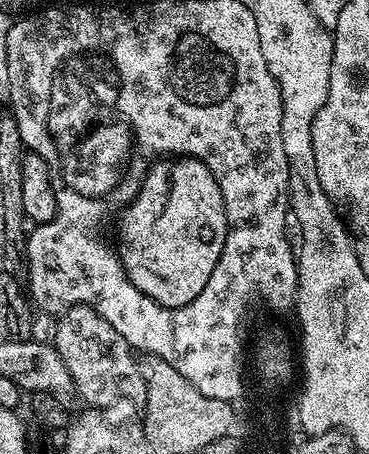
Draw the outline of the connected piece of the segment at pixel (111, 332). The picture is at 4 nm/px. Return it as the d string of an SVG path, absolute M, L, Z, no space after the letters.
M71 305L57 321L52 338L54 350L64 359L64 367L68 367L77 396L82 396L89 408L109 410L110 397L123 397L126 401L135 401L138 407L145 406L146 380L139 358L112 323L86 305Z

